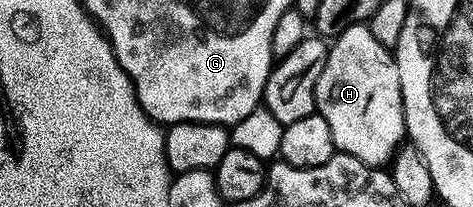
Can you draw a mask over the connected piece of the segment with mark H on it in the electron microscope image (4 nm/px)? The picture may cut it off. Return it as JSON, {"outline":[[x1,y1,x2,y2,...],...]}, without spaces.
{"outline":[[349,25,332,40,327,57,327,69,319,77,317,86,317,114,331,125,331,137,338,152,363,161,369,167,378,169,392,164,399,148,406,142,405,102,403,85,399,77,399,65,392,50,375,41,367,25]]}

